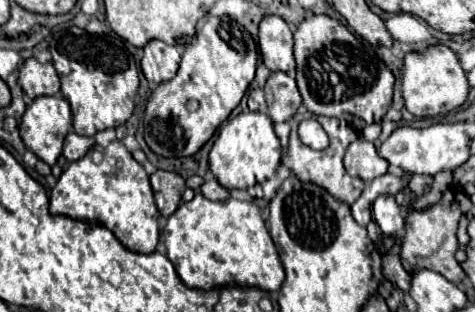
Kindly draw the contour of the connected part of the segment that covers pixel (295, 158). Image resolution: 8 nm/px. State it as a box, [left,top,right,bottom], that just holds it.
[282,114,364,204]

